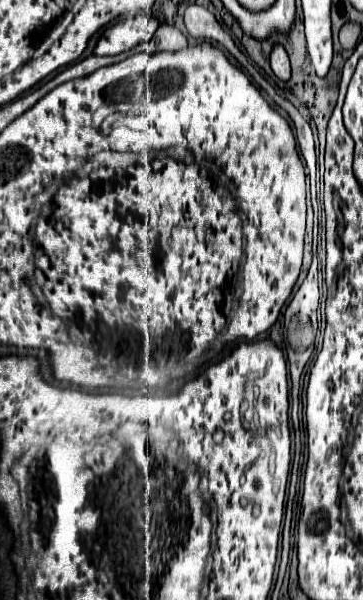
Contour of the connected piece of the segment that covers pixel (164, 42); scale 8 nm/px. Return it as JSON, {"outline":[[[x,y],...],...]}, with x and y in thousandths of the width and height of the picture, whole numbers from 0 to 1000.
{"outline":[[[449,40],[438,47],[438,83],[488,87],[488,83],[499,83],[510,77],[515,77],[515,63],[482,43]]]}

